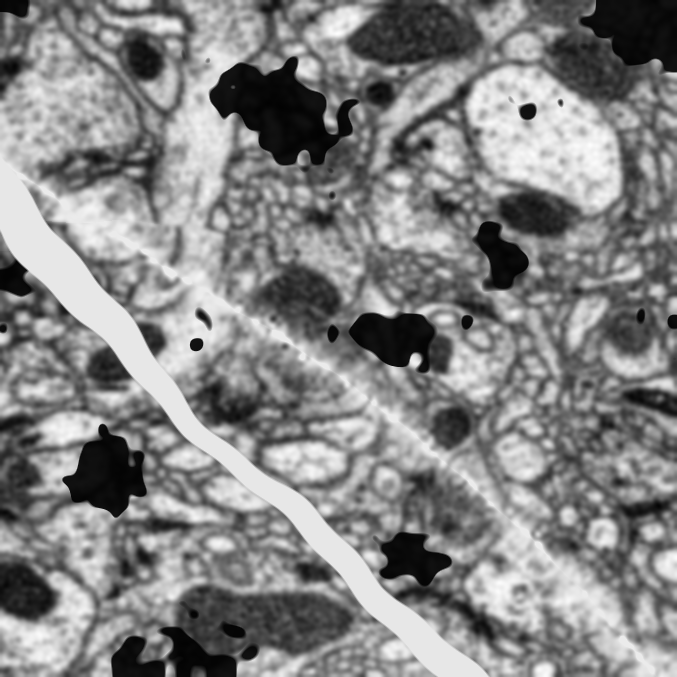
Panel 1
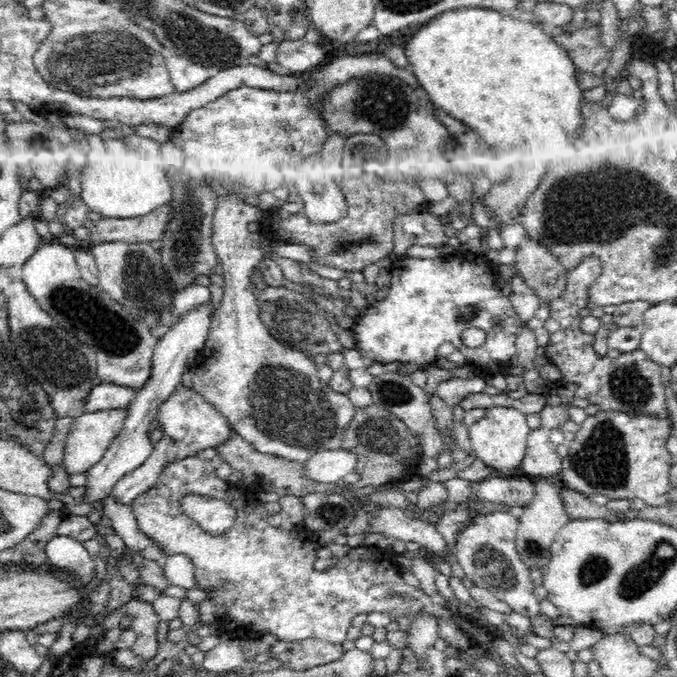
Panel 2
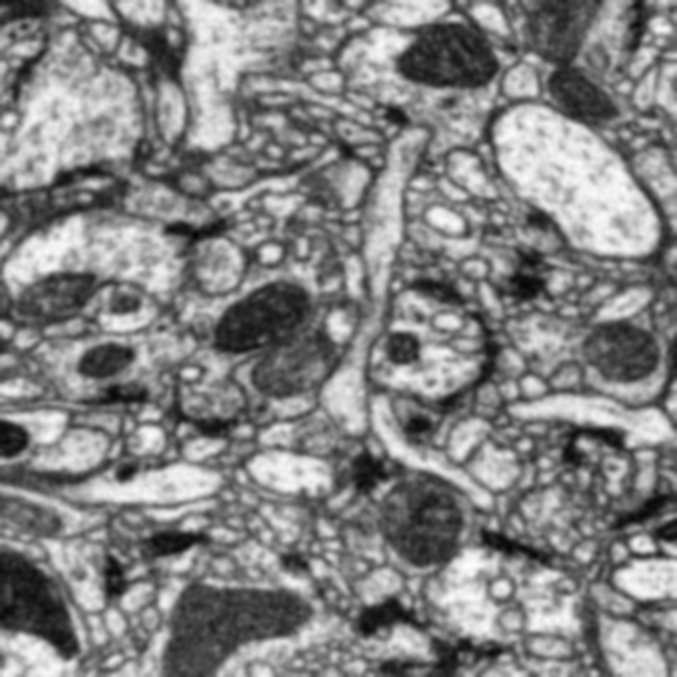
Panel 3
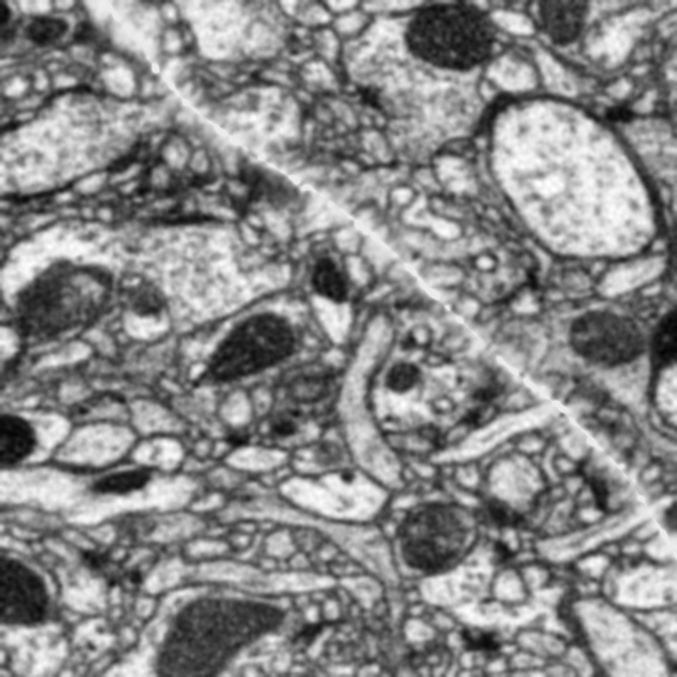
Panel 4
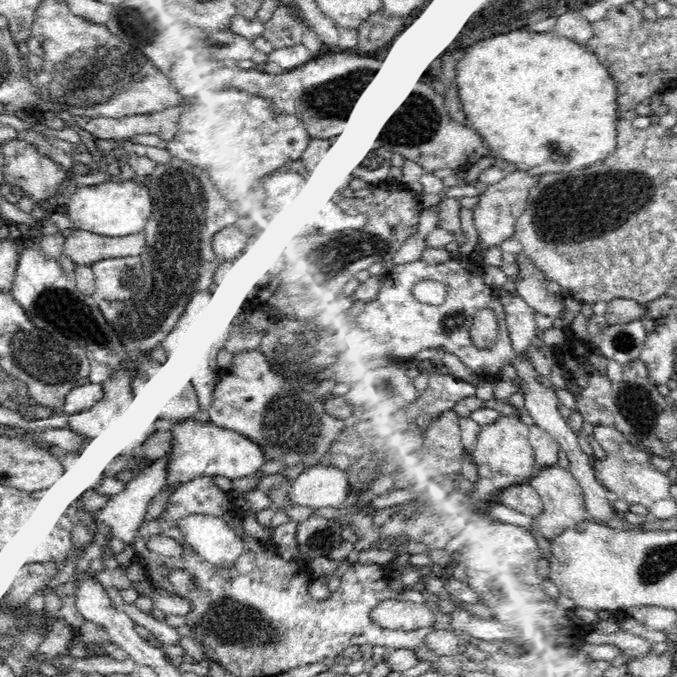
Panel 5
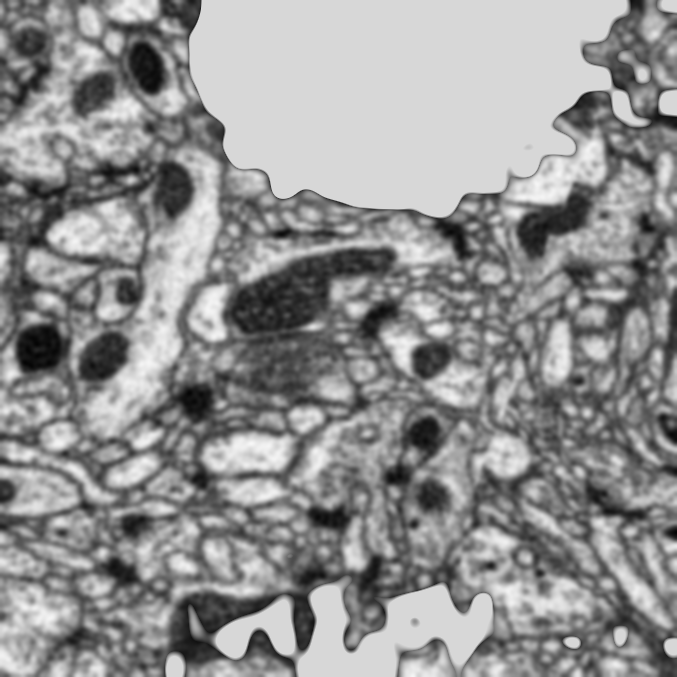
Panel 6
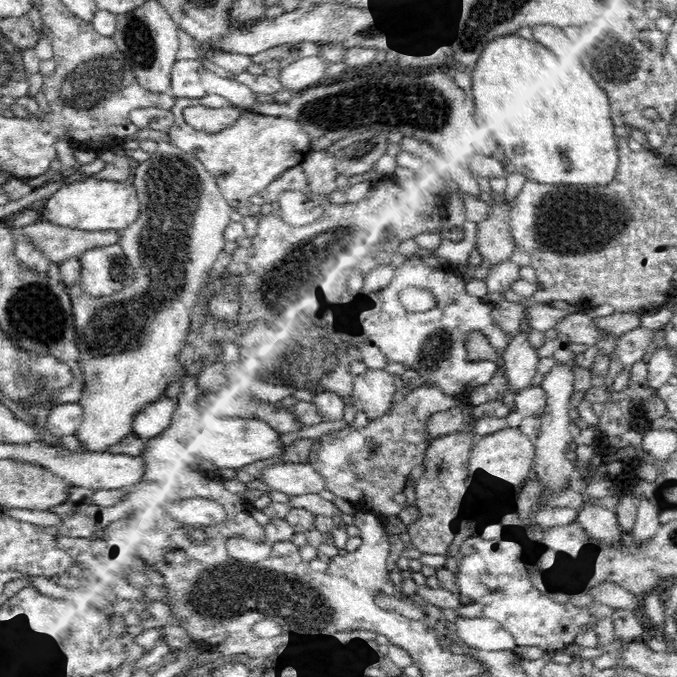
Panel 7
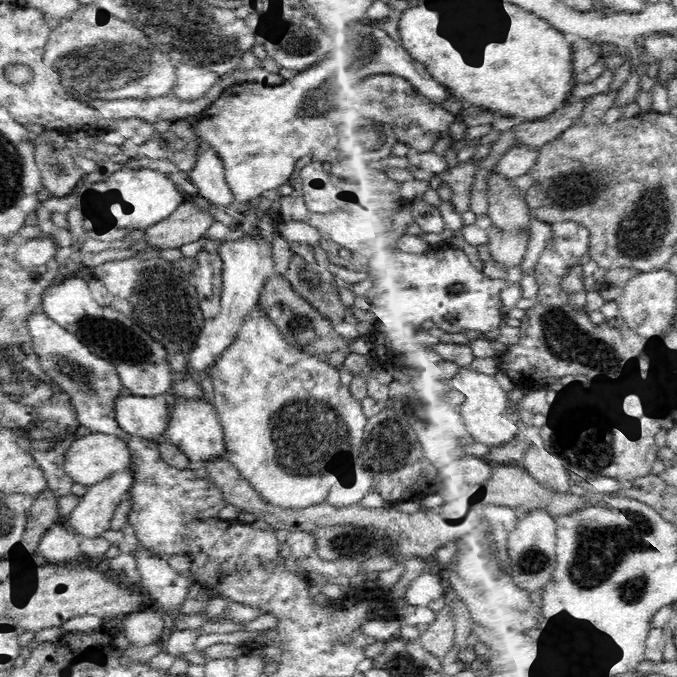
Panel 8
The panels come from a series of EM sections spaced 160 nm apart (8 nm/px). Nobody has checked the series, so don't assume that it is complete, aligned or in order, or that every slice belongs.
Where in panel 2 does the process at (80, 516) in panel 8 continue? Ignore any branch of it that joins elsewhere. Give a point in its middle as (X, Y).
(129, 452)

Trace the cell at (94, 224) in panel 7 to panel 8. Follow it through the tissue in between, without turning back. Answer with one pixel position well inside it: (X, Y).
(139, 199)

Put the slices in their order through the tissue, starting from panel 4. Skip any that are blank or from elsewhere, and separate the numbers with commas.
4, 3, 1, 6, 7, 5, 2, 8

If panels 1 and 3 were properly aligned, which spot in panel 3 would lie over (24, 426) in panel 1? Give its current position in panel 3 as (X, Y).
(8, 420)

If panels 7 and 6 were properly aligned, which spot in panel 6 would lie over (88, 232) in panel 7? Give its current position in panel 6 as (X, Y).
(100, 252)

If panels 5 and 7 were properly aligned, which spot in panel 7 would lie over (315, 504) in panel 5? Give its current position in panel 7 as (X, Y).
(312, 491)

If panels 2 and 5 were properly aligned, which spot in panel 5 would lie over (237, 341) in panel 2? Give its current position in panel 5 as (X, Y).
(248, 359)

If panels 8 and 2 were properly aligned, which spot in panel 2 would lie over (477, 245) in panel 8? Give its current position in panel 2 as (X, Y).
(496, 257)

